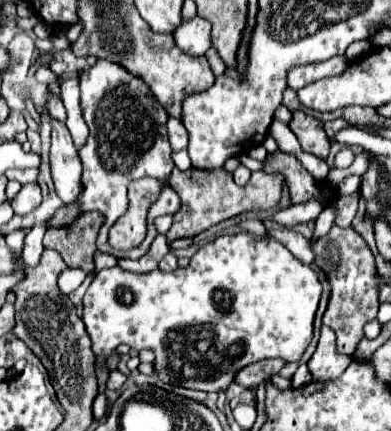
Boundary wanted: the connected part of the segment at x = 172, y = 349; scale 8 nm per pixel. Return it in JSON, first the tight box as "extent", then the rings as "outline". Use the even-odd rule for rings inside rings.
{"extent":[82,233,322,393],"outline":[[[238,233],[238,235],[224,235],[218,237],[212,243],[206,243],[204,247],[200,247],[194,257],[190,259],[190,265],[178,267],[176,271],[164,273],[164,271],[150,271],[150,273],[132,273],[132,271],[124,271],[120,267],[112,267],[112,269],[102,269],[96,273],[96,277],[92,279],[86,295],[84,295],[84,311],[82,311],[82,321],[86,325],[86,331],[92,339],[92,351],[96,353],[96,357],[106,359],[118,345],[130,345],[132,349],[150,349],[154,353],[154,373],[160,381],[170,383],[170,385],[178,385],[178,387],[186,387],[186,389],[198,389],[198,391],[206,391],[206,393],[220,393],[226,391],[228,385],[234,381],[236,371],[244,369],[250,363],[262,361],[262,359],[272,359],[272,357],[280,357],[284,361],[300,361],[302,353],[306,351],[308,343],[312,341],[312,323],[314,323],[314,313],[318,309],[318,301],[322,295],[322,285],[316,277],[316,273],[308,267],[302,265],[282,243],[278,243],[272,237],[254,237],[250,233]],[[212,351],[216,351],[220,357],[212,357]]]}

